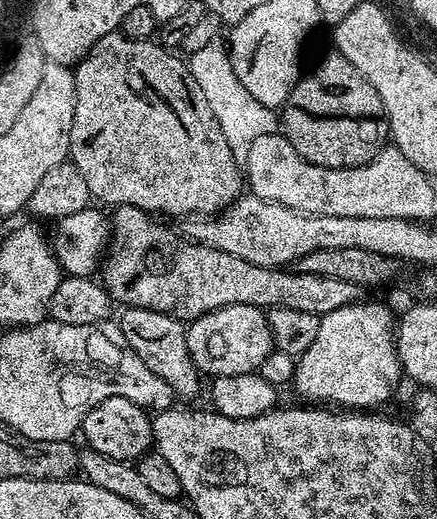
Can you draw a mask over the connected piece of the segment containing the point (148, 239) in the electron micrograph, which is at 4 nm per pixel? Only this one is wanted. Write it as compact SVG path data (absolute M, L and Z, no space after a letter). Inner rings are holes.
M123 204L115 207L113 212L112 235L100 276L110 299L119 305L160 310L180 321L189 322L233 304L247 304L263 310L281 306L304 310L321 318L332 310L340 310L340 306L363 299L364 289L358 284L340 282L340 278L324 278L322 274L287 270L285 267L261 268L252 262L244 262L244 258L224 254L224 250L180 238L177 231L169 232L161 224L161 219L142 208ZM161 252L166 256L174 252L174 257L161 260L158 257ZM133 280L138 280L138 292L126 292L126 287Z

